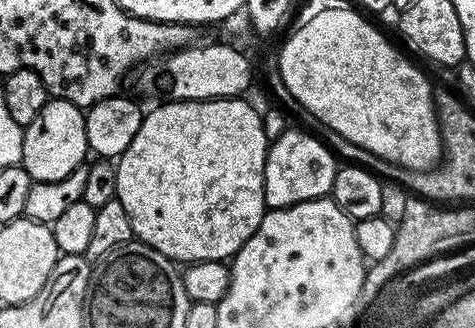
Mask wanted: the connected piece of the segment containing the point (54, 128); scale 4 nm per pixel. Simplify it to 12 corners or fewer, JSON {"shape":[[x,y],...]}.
{"shape":[[47,99],[22,133],[31,181],[68,178],[87,159],[86,114]]}

